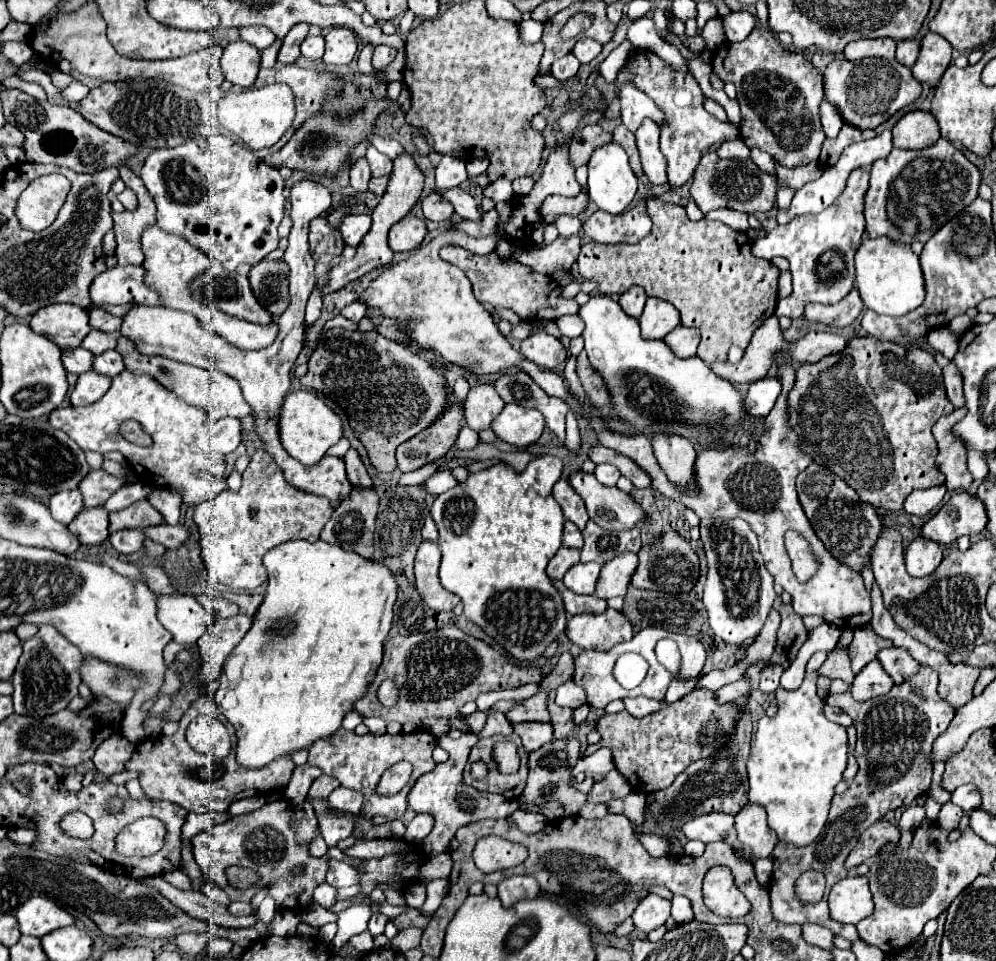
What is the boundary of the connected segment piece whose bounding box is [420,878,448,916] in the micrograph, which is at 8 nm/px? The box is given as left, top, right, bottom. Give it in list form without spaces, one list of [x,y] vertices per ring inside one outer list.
[[[434,880],[434,882],[429,883],[429,902],[426,902],[426,910],[420,910],[423,914],[428,916],[433,916],[436,910],[439,908],[442,900],[448,892],[448,880]]]

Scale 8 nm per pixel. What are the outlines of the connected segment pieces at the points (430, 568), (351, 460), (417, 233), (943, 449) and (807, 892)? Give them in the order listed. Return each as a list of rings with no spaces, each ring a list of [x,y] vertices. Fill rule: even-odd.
[[[422,542],[416,552],[416,588],[420,598],[432,608],[432,610],[452,610],[460,598],[448,590],[442,588],[438,580],[438,566],[440,566],[440,548],[434,542]]]
[[[350,448],[344,456],[344,464],[346,464],[346,472],[348,472],[348,480],[356,486],[372,486],[372,478],[368,476],[368,470],[358,454],[358,450]]]
[[[408,214],[390,228],[388,244],[394,252],[410,252],[422,244],[424,236],[426,236],[424,220]]]
[[[956,408],[956,414],[942,416],[932,428],[938,448],[940,448],[940,456],[936,462],[938,462],[940,472],[944,472],[946,476],[946,488],[950,492],[960,490],[960,488],[968,490],[974,480],[966,468],[966,446],[956,434],[952,434],[954,424],[960,422],[964,414],[966,414],[964,408]]]
[[[810,870],[804,872],[795,883],[795,891],[806,904],[818,904],[824,894],[824,874]]]

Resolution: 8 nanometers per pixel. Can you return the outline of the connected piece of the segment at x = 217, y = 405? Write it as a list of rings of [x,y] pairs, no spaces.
[[[118,336],[116,342],[118,342],[116,350],[122,354],[126,370],[130,370],[134,374],[148,374],[150,378],[160,382],[166,390],[180,396],[184,402],[188,402],[196,408],[202,408],[212,420],[220,420],[220,418],[226,418],[226,416],[244,418],[244,416],[250,414],[250,406],[246,404],[246,400],[240,392],[240,386],[228,374],[218,372],[218,370],[202,370],[202,368],[196,368],[192,364],[168,360],[166,356],[144,356],[144,354],[138,352],[136,344],[126,336]]]

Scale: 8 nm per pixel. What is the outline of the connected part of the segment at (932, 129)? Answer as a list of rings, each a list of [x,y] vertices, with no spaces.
[[[914,110],[904,114],[892,128],[894,146],[898,148],[928,148],[938,142],[940,128],[930,112]]]

